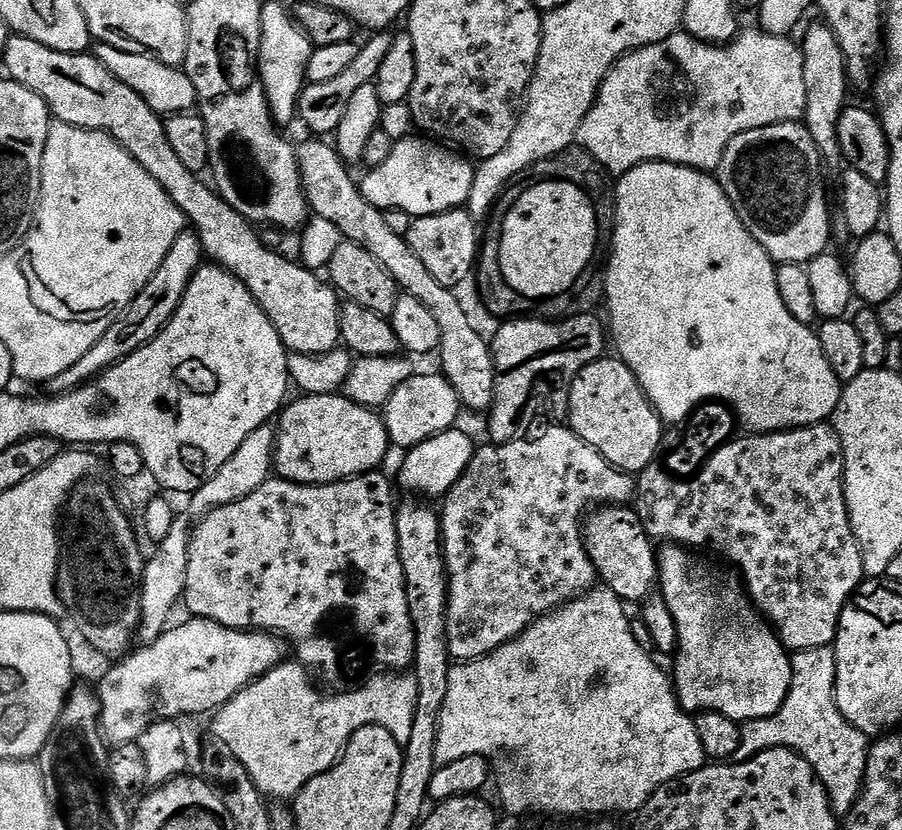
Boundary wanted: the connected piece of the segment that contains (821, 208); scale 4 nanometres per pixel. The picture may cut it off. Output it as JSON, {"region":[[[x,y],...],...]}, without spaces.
{"region":[[[800,122],[795,124],[771,124],[770,126],[762,126],[754,130],[746,130],[742,134],[735,136],[726,146],[726,150],[722,154],[722,162],[718,169],[718,179],[722,190],[726,194],[726,198],[730,198],[730,202],[742,222],[742,226],[746,226],[746,230],[750,230],[752,237],[764,247],[768,257],[777,265],[807,265],[808,261],[813,260],[815,256],[820,256],[829,247],[828,239],[832,236],[832,216],[828,213],[828,196],[824,193],[824,180],[820,177],[820,168],[822,169],[821,156],[816,151],[810,134],[807,132],[803,123]]]}

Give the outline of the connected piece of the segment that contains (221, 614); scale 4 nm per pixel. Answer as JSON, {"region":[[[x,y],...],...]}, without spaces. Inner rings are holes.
{"region":[[[380,470],[365,472],[363,476],[353,476],[350,480],[336,480],[333,484],[293,484],[291,480],[270,478],[262,486],[258,486],[254,494],[208,513],[197,523],[200,524],[197,528],[195,525],[191,529],[192,541],[188,547],[183,607],[188,607],[193,617],[213,620],[227,628],[271,632],[290,644],[292,640],[293,646],[296,647],[295,659],[317,677],[320,675],[332,690],[344,690],[355,685],[361,679],[360,672],[366,671],[367,668],[387,670],[392,674],[400,674],[411,669],[416,635],[410,618],[404,571],[398,554],[398,534],[396,533],[398,500],[392,497],[392,484],[382,473],[383,471]]]}

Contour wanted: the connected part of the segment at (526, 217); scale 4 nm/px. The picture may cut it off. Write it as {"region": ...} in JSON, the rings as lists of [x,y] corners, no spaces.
{"region":[[[544,178],[521,191],[500,224],[500,265],[506,282],[529,302],[548,300],[575,289],[598,249],[592,198],[563,178]]]}

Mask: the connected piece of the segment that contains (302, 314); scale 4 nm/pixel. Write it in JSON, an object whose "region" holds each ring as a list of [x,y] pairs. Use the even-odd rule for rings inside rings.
{"region":[[[12,34],[2,60],[8,71],[5,73],[41,96],[59,123],[88,128],[92,132],[107,132],[164,187],[168,197],[182,210],[191,231],[199,237],[205,257],[239,278],[246,290],[250,290],[266,318],[270,318],[274,330],[278,330],[278,338],[282,338],[289,353],[324,356],[341,343],[342,300],[331,283],[320,281],[316,277],[319,275],[303,263],[287,260],[274,249],[267,248],[249,220],[229,206],[219,192],[207,183],[204,185],[197,173],[186,170],[170,147],[160,113],[150,110],[130,86],[118,82],[95,55],[50,50],[50,46],[42,46],[42,42]]]}

